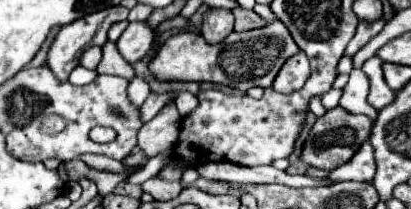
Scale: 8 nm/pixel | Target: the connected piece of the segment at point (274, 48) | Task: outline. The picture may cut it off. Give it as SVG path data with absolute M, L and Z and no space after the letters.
M277 19L261 29L253 29L245 33L233 31L223 43L217 45L205 43L205 39L199 33L181 31L177 35L171 35L161 45L157 57L149 63L149 71L157 81L217 83L247 93L247 89L251 87L271 87L283 63L297 51L299 47L295 45L287 27Z

